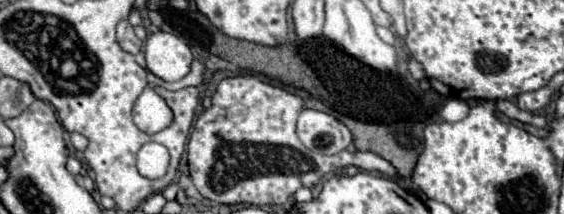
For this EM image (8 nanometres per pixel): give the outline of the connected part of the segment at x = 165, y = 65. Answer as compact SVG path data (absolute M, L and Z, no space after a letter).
M157 31L145 39L147 69L163 81L179 81L191 71L193 55L187 40L177 33Z

